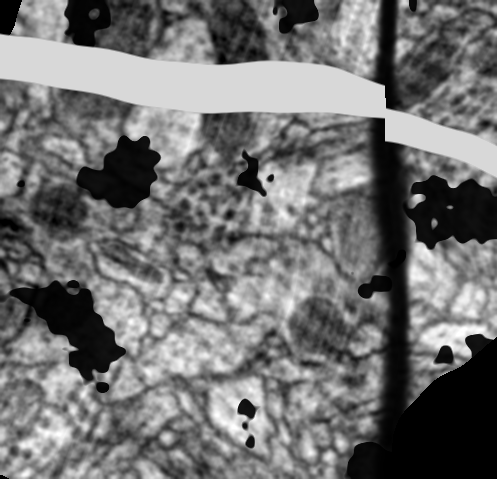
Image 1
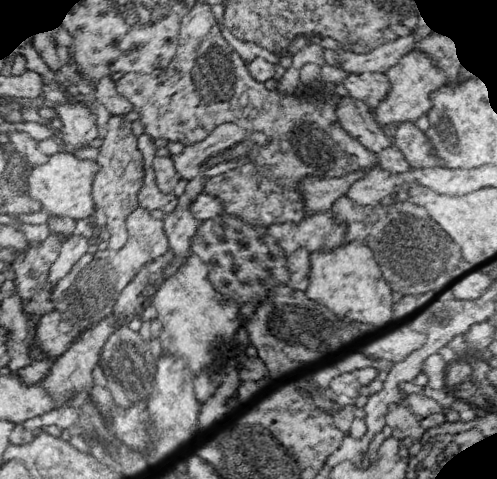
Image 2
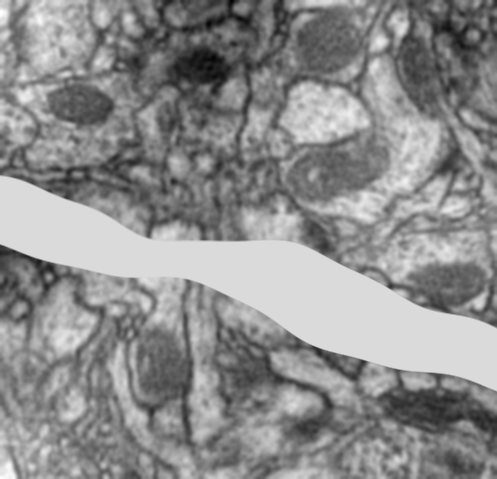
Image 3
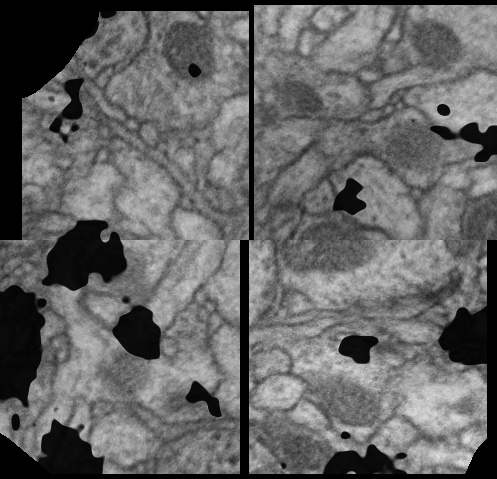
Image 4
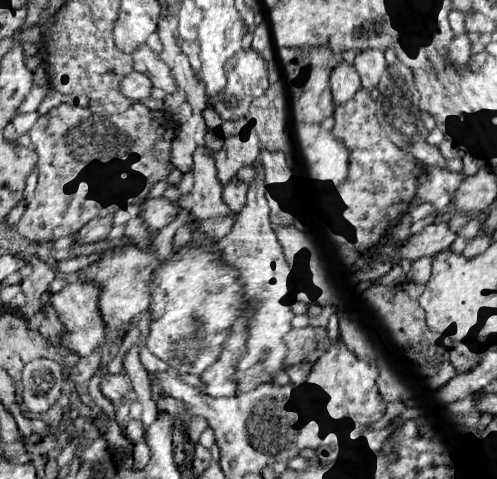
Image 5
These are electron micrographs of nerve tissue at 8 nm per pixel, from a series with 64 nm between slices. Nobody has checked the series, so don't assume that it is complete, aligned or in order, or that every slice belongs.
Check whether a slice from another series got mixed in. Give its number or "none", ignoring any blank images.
none

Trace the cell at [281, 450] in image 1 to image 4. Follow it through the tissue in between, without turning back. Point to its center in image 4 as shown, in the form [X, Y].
[56, 222]

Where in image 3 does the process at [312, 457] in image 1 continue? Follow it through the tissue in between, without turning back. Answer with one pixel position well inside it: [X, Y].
[72, 405]

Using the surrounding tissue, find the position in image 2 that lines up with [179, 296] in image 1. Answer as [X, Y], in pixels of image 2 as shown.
[164, 175]

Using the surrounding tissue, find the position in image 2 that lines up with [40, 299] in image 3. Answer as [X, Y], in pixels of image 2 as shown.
[73, 159]

